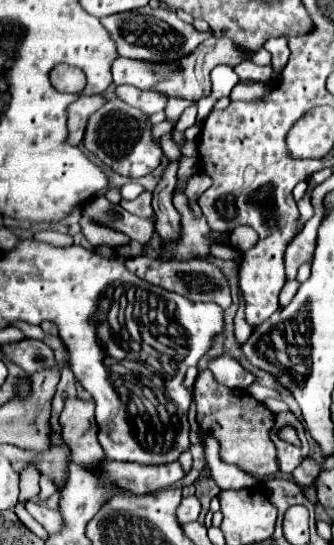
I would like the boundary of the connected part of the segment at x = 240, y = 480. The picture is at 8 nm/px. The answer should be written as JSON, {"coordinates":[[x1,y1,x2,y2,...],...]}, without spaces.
{"coordinates":[[211,436,205,438,205,458,207,458,207,464,211,468,211,476,221,490,245,488,245,486,253,488,253,486,259,484,259,480,253,474,249,474,249,472,245,472,237,466,223,464,217,456,217,440,211,438]]}

